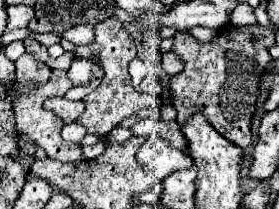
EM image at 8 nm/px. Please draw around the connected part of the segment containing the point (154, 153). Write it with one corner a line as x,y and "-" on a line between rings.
148,137
138,149
136,159
140,165
146,167
146,173
150,173
156,183
164,183
164,179
174,171
192,167
190,155
168,147
162,137

